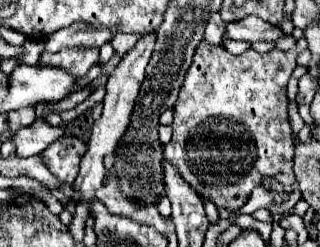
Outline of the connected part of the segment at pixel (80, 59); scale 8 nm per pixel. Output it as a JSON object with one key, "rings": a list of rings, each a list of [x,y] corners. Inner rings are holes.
{"rings":[[[62,49],[60,53],[42,53],[38,65],[52,65],[72,73],[72,77],[82,77],[88,73],[92,65],[98,63],[98,49]]]}

